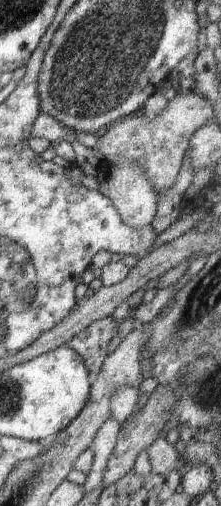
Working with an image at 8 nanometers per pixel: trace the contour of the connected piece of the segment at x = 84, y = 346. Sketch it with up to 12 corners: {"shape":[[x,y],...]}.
{"shape":[[112,317],[102,318],[64,344],[79,354],[92,378],[117,336]]}

